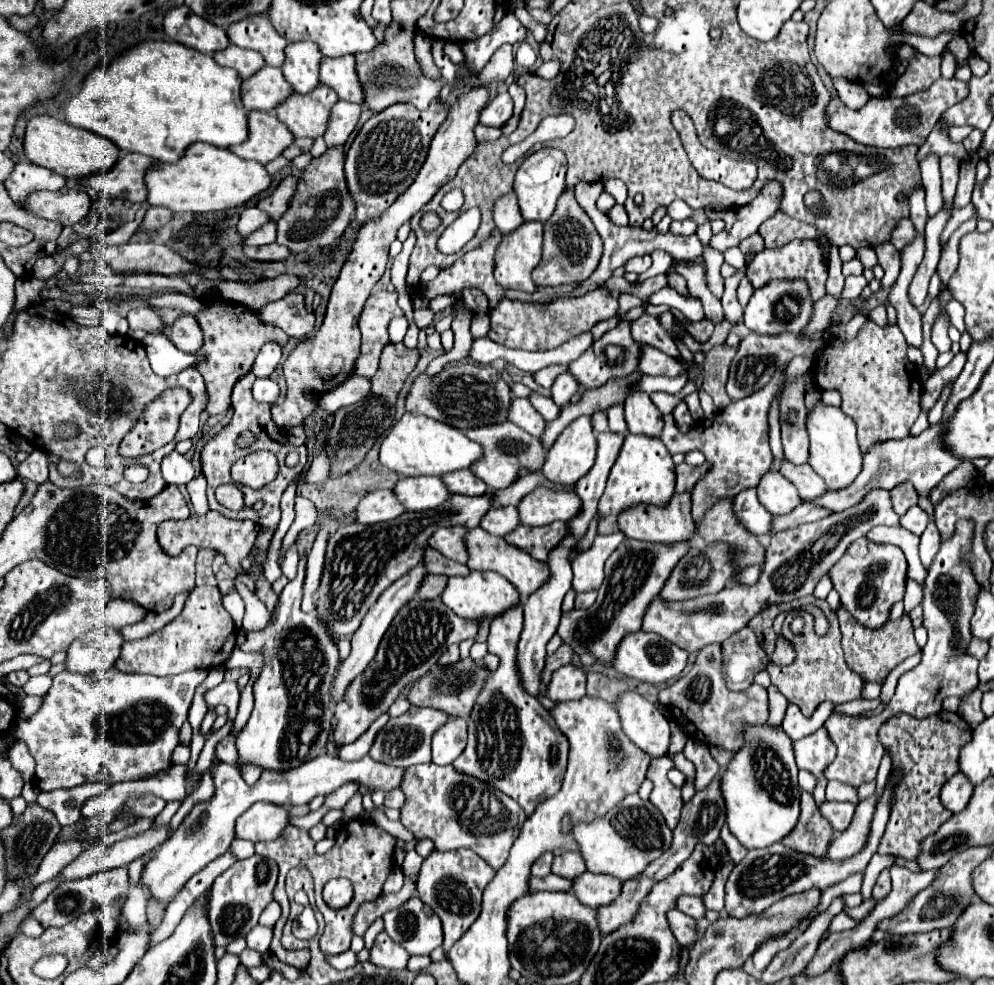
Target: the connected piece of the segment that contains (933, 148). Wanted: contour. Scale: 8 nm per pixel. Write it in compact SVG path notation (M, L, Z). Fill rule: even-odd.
M936 126L936 128L932 130L932 134L928 136L926 144L920 146L918 160L922 160L922 158L924 158L926 154L930 154L930 152L936 152L936 154L940 154L940 156L946 154L955 155L958 159L962 159L966 154L964 145L962 143L951 142L946 132L938 128L938 126Z

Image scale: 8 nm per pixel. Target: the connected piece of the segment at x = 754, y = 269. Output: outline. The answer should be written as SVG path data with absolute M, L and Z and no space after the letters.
M794 240L782 248L774 248L774 250L762 250L756 254L756 258L752 260L752 264L748 266L746 276L750 278L750 282L754 284L754 288L762 288L772 280L804 280L812 292L812 300L820 300L826 290L826 278L828 278L828 262L824 258L824 250L820 246L818 240Z

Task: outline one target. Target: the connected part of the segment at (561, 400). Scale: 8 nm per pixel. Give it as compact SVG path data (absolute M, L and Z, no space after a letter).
M564 372L556 378L554 386L552 386L552 400L558 404L559 407L568 404L570 399L576 392L582 392L578 380L570 374L570 372Z

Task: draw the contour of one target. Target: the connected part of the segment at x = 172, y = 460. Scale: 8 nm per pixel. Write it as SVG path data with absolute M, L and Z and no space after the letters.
M172 452L162 460L162 476L166 484L186 486L194 478L194 466L186 456Z

